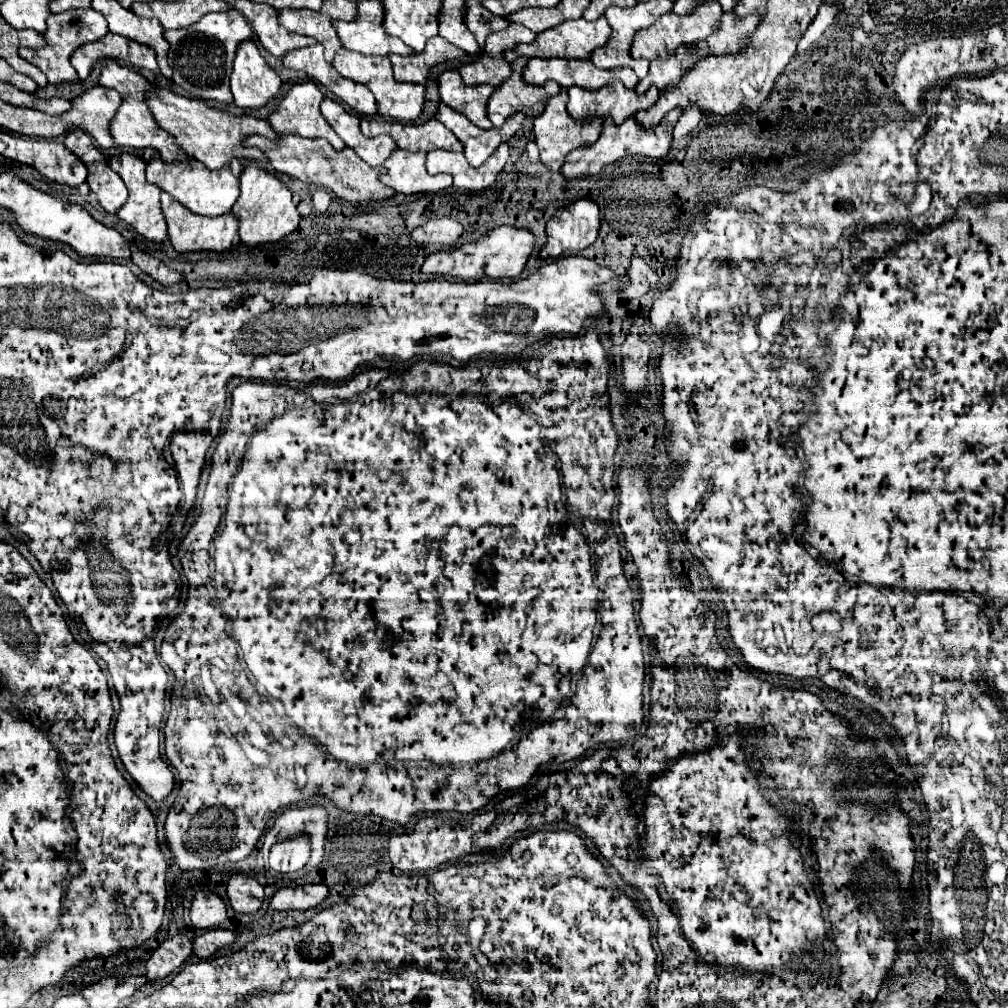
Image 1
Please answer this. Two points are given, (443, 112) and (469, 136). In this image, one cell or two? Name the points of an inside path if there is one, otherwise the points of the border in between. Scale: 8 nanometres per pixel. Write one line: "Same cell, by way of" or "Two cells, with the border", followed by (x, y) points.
Same cell, by way of (460, 122)

